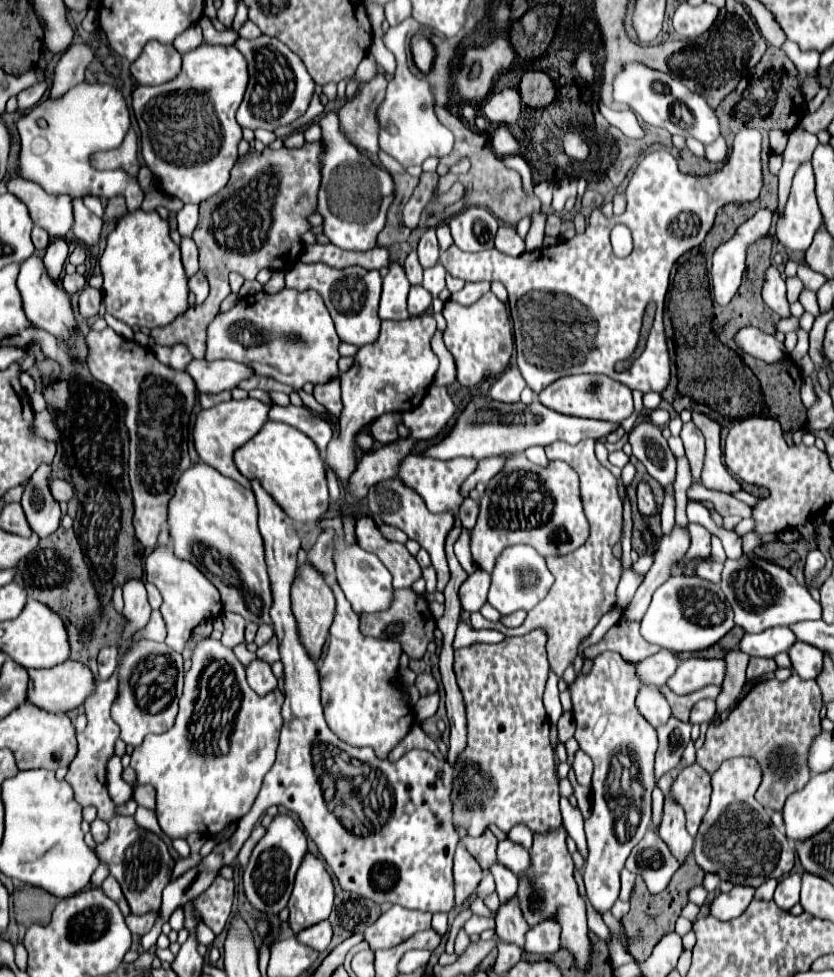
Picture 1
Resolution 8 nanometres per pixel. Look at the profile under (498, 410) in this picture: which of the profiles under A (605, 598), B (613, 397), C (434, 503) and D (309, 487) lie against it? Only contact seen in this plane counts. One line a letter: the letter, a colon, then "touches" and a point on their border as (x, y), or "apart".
A: touches (571, 444)
B: touches (573, 415)
C: touches (449, 459)
D: apart

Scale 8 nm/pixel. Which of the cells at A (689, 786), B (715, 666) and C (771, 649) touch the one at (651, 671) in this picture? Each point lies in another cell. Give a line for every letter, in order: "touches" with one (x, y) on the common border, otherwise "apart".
A: apart
B: touches (674, 672)
C: apart

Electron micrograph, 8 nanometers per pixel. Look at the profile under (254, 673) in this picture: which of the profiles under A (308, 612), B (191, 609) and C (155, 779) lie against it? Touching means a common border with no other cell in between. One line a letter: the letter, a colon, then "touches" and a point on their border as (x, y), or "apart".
A: apart
B: apart
C: touches (252, 688)

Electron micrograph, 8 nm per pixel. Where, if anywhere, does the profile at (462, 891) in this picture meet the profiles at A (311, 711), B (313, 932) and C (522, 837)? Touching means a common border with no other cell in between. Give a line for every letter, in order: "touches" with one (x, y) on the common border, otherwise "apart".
A: touches (452, 873)
B: apart
C: apart

